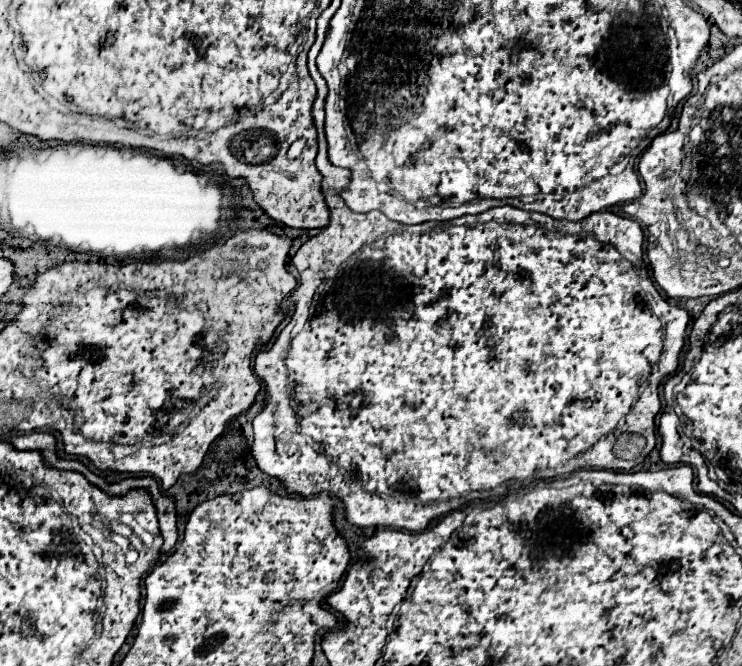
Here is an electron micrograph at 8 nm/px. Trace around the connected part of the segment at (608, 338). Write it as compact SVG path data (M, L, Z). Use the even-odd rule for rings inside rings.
M332 2L332 4L330 4L330 6L328 6L328 8L326 8L326 10L324 10L324 12L322 12L322 14L320 14L320 16L318 16L318 36L316 36L316 42L314 42L314 46L312 46L312 48L310 48L310 52L308 52L308 70L310 70L310 76L312 76L312 80L314 80L314 82L316 82L316 88L318 88L318 96L316 96L316 100L314 100L314 108L312 108L312 116L314 116L314 120L316 120L316 128L318 128L318 156L316 156L316 166L318 166L318 168L320 168L320 172L322 172L322 176L324 176L324 194L326 194L326 200L328 200L328 206L330 206L330 224L328 224L328 226L326 226L326 228L322 228L322 232L320 232L320 234L316 234L316 236L312 236L312 238L310 238L310 240L308 240L308 242L306 242L306 244L302 244L302 248L300 248L300 250L298 250L298 252L296 252L296 254L294 254L294 258L292 258L292 264L294 264L294 266L296 266L296 268L298 268L298 272L300 272L300 286L298 286L298 288L296 288L296 290L294 290L294 294L292 294L292 298L290 298L290 300L292 300L292 304L294 304L294 308L292 308L292 316L290 316L290 322L288 322L288 326L286 326L286 327L285 327L285 328L284 328L284 329L283 329L283 330L282 330L282 331L281 331L281 333L280 333L280 334L279 334L279 336L278 336L278 338L277 338L277 339L276 339L276 341L275 341L275 343L274 343L274 345L273 345L273 346L270 346L270 348L262 348L262 350L260 350L260 352L258 352L258 354L256 354L256 364L254 364L254 366L256 366L256 374L258 374L258 376L260 376L260 378L262 378L262 382L264 382L264 386L266 386L266 396L264 396L264 406L262 406L262 410L260 410L260 412L258 412L258 414L256 414L256 418L254 418L254 444L252 444L252 456L254 456L254 460L256 460L256 464L258 464L258 468L260 468L260 470L262 470L262 472L266 472L266 474L268 474L268 476L276 476L276 478L280 478L280 480L282 480L282 482L284 482L284 484L286 484L286 488L288 488L288 492L298 492L298 494L302 494L302 496L312 496L312 494L318 494L318 492L330 492L330 494L334 494L334 496L336 496L336 498L340 498L340 500L342 500L342 502L344 502L344 504L346 504L346 516L348 516L348 522L352 522L352 524L356 524L356 526L362 526L362 528L366 528L366 526L386 526L386 528L400 528L400 530L412 530L412 532L422 532L422 530L426 530L426 528L428 528L428 526L430 526L430 524L432 524L432 522L434 522L434 520L436 520L436 518L440 518L440 516L444 516L444 514L448 514L448 512L454 512L454 510L458 510L458 508L460 508L460 506L462 506L462 504L464 504L464 502L466 502L466 500L450 500L450 498L458 498L458 496L462 496L462 494L466 494L466 492L470 492L470 490L478 490L478 492L484 492L484 490L494 490L494 488L498 488L498 486L502 486L502 484L506 484L506 482L510 482L510 480L512 480L512 482L520 482L520 488L523 488L523 487L526 487L526 486L530 486L530 485L531 485L531 484L530 484L530 482L526 482L526 480L530 480L530 478L532 478L532 484L534 484L534 483L535 483L535 482L537 482L537 481L540 481L540 480L550 480L550 479L553 479L553 478L556 478L556 477L561 477L561 476L567 476L567 475L569 475L569 474L571 474L571 473L572 473L572 472L574 472L574 471L577 471L577 470L580 470L580 469L585 469L585 468L592 468L592 469L593 469L593 468L608 468L608 470L630 470L630 468L632 468L632 466L636 466L636 464L640 464L640 462L642 462L642 460L644 460L644 458L646 458L646 456L648 456L648 454L650 454L650 450L652 450L652 448L654 448L654 444L656 444L656 414L658 414L658 412L660 412L660 398L658 398L658 386L660 386L660 384L662 384L662 380L666 380L666 378L668 378L668 376L670 376L670 374L674 374L674 372L676 372L676 368L678 368L678 360L680 360L680 352L682 352L682 348L684 348L684 342L686 342L686 328L688 328L688 322L690 322L690 318L688 318L688 312L686 312L686 310L684 310L684 308L678 308L678 306L672 306L672 304L668 304L668 302L666 302L666 300L664 300L664 298L662 298L662 296L660 296L660 292L658 292L658 290L654 290L654 288L652 288L652 292L648 292L648 296L646 296L646 300L648 300L648 304L650 304L650 308L652 308L652 310L648 310L648 304L646 304L646 300L644 300L644 296L642 296L642 288L640 288L640 278L638 278L638 268L636 268L636 266L634 266L634 264L632 264L632 258L642 258L642 242L644 242L644 232L642 232L642 228L640 228L640 224L638 224L638 222L634 222L634 220L626 220L626 218L622 218L622 216L616 216L616 214L614 214L614 212L608 212L608 210L600 210L600 212L594 212L594 214L590 214L590 216L588 216L588 218L586 218L586 220L580 220L580 222L568 222L568 220L556 220L556 218L552 218L552 216L546 216L546 214L530 214L530 212L524 212L524 210L518 210L518 208L514 208L514 206L502 206L502 208L490 208L490 210L486 210L486 212L482 212L482 214L476 214L476 216L472 216L472 222L474 222L474 224L472 224L472 222L464 222L464 220L462 220L462 218L460 218L460 220L450 220L450 222L442 222L442 224L444 224L444 226L436 226L436 224L438 224L438 222L424 222L424 224L416 224L416 226L406 226L406 224L400 224L400 222L392 222L392 220L388 220L388 218L386 218L386 216L384 216L384 214L382 214L382 212L368 212L368 214L356 214L356 212L352 212L352 210L350 210L350 208L348 208L348 206L346 206L346 204L344 204L344 200L342 200L342 196L340 196L340 192L342 192L342 190L344 190L344 188L348 188L348 184L350 184L350 176L352 176L352 172L350 172L350 170L348 170L348 168L338 168L338 166L334 166L334 164L330 164L330 160L328 160L328 142L326 142L326 136L324 136L324 104L326 104L326 96L328 96L328 88L326 88L326 80L324 80L324 78L322 78L322 76L320 76L320 72L318 72L318 68L316 68L316 56L318 56L318 52L320 52L320 48L322 48L322 44L324 44L324 38L326 38L326 30L328 30L328 20L330 20L330 18L332 18L332 16L334 16L334 12L336 12L336 10L338 10L338 6L340 6L340 4L336 4L336 2ZM494 220L496 220L496 222L506 222L506 224L536 224L536 226L540 226L540 228L504 228L504 224L496 224L496 222L494 222ZM300 310L304 310L304 314L306 314L306 324L302 324L302 330L300 330L300 332L298 332L298 334L296 334L296 336L294 336L294 334L293 334L293 333L292 333L292 329L293 329L293 328L298 328L298 312L300 312ZM652 312L656 312L656 316L660 316L660 320L664 320L664 328L666 328L666 334L664 334L664 332L662 332L662 324L660 324L660 320L658 320L658 318L656 318L656 316L654 316L654 314L652 314ZM620 420L624 420L624 422L622 422L622 426L620 426L620 428L618 428L618 430L616 430L616 432L614 432L614 436L616 436L616 442L614 442L614 446L612 446L612 454L606 454L606 444L596 444L596 440L600 440L600 436L608 436L608 432L612 432L612 428L616 428L616 424L620 424Z

